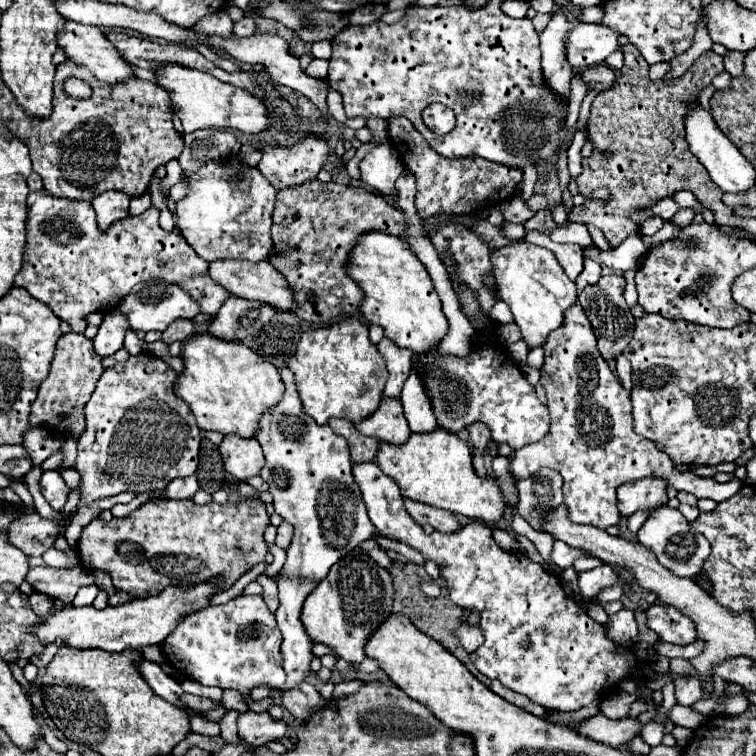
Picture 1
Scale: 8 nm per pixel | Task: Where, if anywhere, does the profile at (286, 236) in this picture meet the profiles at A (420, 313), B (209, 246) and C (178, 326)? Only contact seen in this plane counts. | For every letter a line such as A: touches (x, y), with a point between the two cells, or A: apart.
A: touches (349, 261)
B: touches (271, 225)
C: apart

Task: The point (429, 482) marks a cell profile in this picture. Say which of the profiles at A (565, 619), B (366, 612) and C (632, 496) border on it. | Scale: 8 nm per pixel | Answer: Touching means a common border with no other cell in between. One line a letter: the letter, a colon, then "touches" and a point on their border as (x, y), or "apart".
A: touches (390, 477)
B: apart
C: apart

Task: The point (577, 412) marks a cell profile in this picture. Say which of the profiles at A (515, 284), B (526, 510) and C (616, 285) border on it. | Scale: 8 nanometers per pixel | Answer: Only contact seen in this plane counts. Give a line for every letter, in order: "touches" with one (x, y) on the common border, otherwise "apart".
A: touches (560, 324)
B: touches (538, 470)
C: touches (594, 333)

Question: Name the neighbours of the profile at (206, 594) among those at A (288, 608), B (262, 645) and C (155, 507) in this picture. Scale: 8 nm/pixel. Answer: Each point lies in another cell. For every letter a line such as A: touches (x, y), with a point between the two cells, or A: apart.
A: apart
B: touches (182, 621)
C: touches (181, 585)

